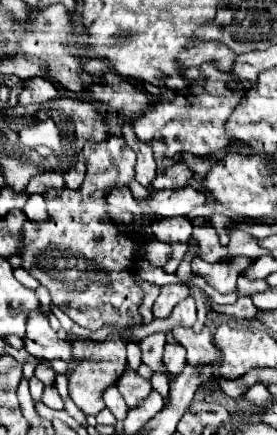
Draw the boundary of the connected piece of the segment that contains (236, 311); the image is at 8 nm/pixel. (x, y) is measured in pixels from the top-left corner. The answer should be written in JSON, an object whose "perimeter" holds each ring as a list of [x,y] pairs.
{"perimeter":[[[239,297],[233,305],[217,305],[217,303],[209,301],[207,309],[215,311],[215,313],[229,315],[229,317],[237,317],[237,319],[249,319],[249,317],[253,317],[257,313],[257,309],[253,307],[249,297]]]}

